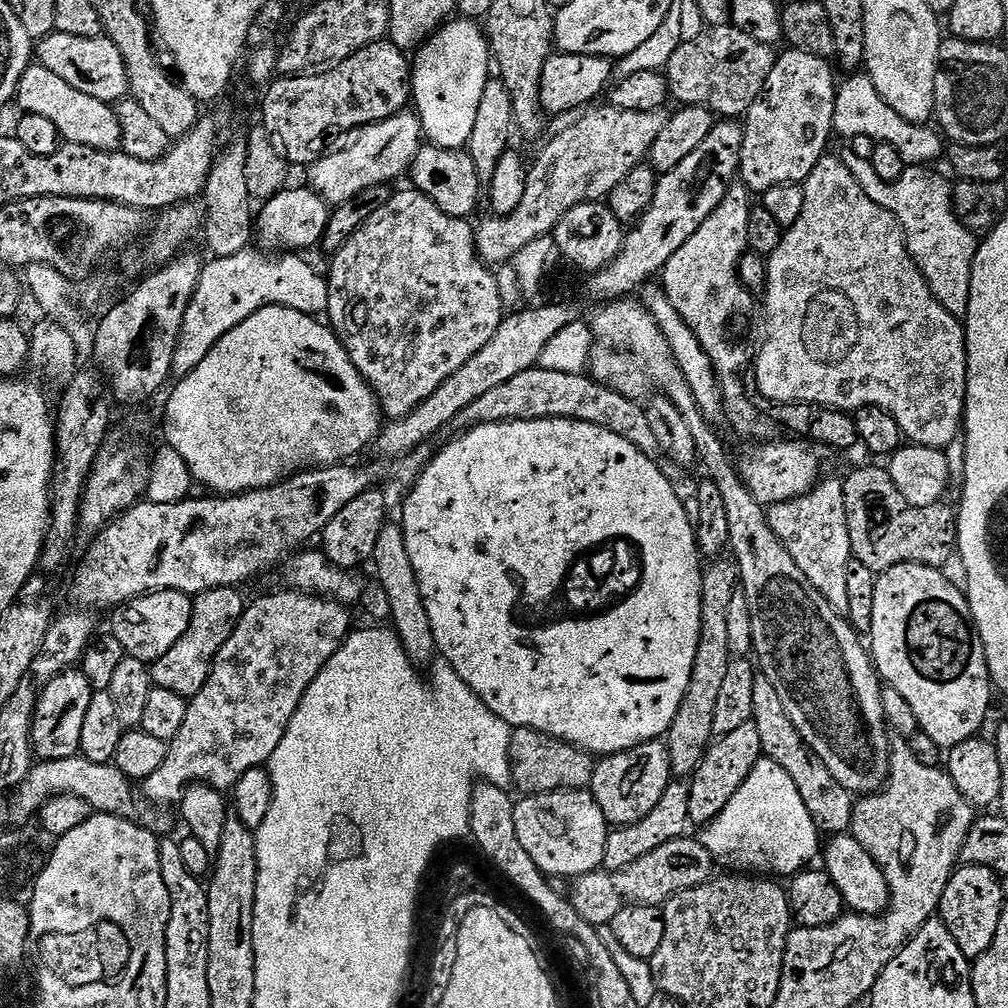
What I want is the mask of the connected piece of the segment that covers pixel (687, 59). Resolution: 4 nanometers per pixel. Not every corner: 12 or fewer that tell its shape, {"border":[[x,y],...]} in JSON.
{"border":[[735,26],[685,39],[666,69],[681,105],[740,118],[778,56]]}

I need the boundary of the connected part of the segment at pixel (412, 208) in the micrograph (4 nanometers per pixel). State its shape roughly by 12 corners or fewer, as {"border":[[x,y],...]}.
{"border":[[397,191],[326,313],[389,421],[494,338],[473,225]]}

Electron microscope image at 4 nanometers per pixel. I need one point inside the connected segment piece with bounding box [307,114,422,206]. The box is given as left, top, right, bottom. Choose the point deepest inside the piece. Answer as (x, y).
(336, 177)

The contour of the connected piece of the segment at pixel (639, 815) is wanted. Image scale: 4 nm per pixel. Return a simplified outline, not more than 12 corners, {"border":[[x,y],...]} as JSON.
{"border":[[667,743],[603,757],[590,791],[609,825],[646,818],[673,783]]}

